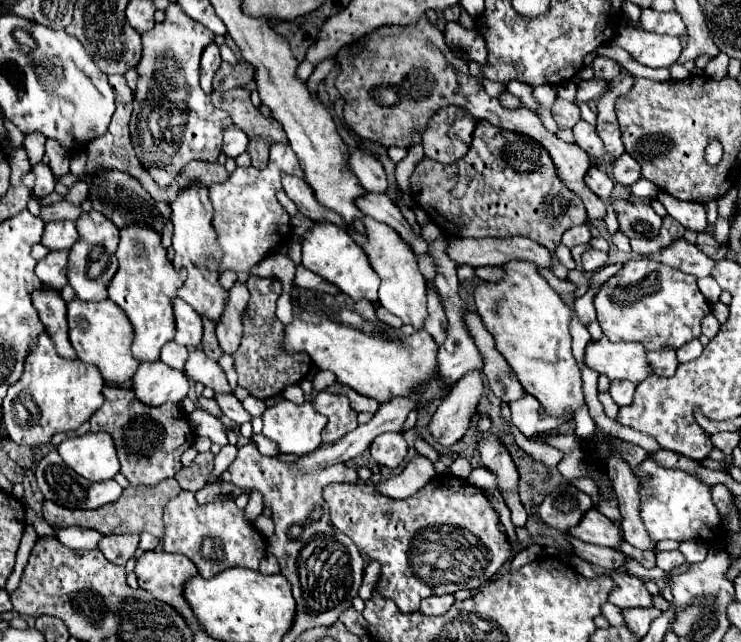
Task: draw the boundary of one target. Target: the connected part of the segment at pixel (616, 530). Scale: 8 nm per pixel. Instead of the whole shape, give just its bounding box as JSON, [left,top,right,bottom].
[568,509,622,549]

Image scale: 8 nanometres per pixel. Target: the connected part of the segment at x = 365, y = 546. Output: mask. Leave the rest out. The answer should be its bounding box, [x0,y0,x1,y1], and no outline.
[324,475,512,613]

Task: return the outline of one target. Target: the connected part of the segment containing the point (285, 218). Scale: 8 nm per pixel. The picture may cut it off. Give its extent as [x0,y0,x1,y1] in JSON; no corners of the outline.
[208,145,304,273]

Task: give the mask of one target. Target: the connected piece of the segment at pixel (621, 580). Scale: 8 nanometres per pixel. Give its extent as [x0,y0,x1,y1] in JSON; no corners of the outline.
[608,571,652,609]

